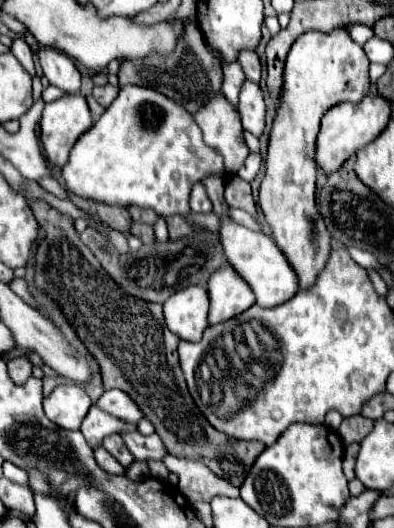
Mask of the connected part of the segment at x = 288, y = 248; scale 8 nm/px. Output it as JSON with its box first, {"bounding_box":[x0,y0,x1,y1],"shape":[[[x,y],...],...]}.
{"bounding_box":[260,26,370,290],"shape":[[[340,26],[331,33],[306,32],[288,52],[284,66],[284,92],[276,110],[270,134],[266,176],[260,184],[260,210],[272,228],[276,246],[288,258],[298,276],[300,290],[308,290],[324,270],[330,256],[330,232],[316,208],[316,162],[314,144],[320,118],[336,104],[360,102],[370,90],[370,60],[364,48],[350,38],[348,28]]]}

